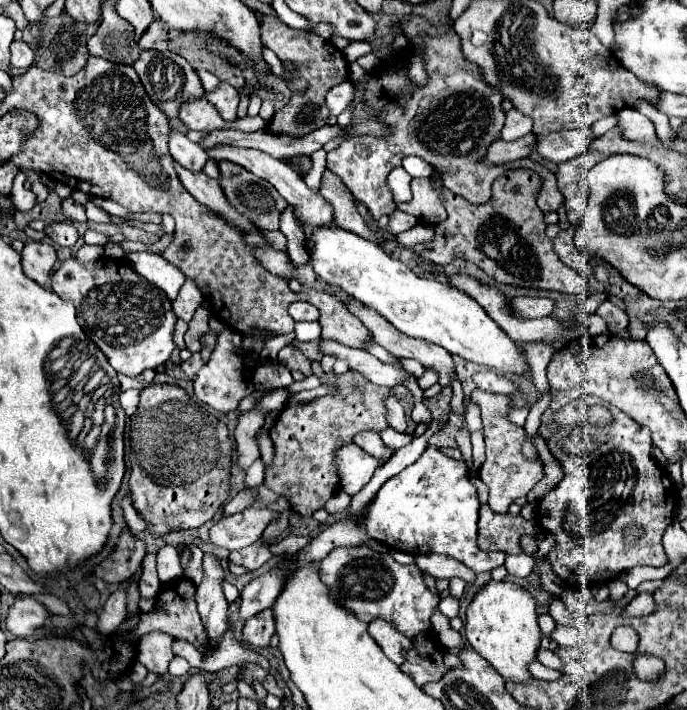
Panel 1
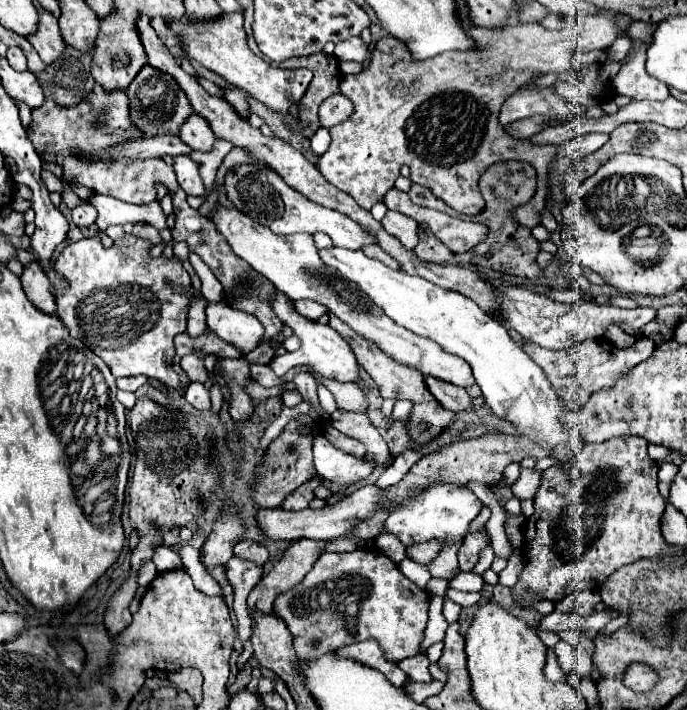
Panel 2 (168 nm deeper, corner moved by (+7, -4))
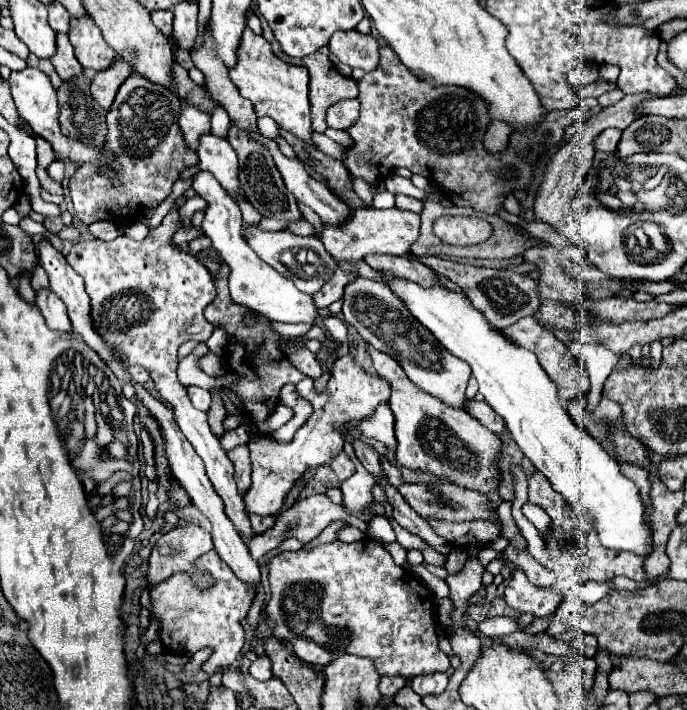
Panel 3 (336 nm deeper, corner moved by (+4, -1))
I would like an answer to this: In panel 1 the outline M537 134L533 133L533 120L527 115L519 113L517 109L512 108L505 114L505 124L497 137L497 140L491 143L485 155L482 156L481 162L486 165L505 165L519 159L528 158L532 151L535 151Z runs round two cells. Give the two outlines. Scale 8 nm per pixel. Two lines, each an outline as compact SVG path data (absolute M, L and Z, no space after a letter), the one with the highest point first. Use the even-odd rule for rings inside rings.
M512 108L505 114L505 124L499 133L497 139L510 142L516 141L519 137L524 137L533 132L533 120L527 115L519 113L517 109Z
M528 133L524 137L519 137L516 141L502 141L500 139L491 143L485 155L482 156L481 162L486 165L505 165L519 159L528 158L532 151L535 151L537 134Z

